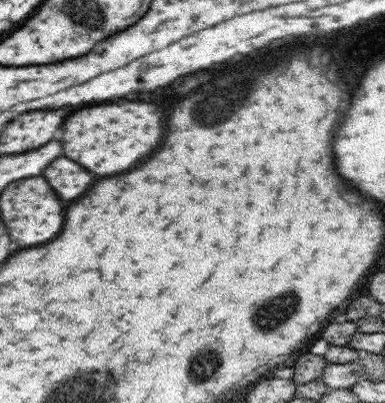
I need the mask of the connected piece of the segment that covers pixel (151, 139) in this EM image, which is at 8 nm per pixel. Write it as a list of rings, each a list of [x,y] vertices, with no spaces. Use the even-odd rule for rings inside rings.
[[[130,102],[124,106],[94,106],[76,112],[64,124],[62,148],[64,154],[82,164],[86,170],[112,176],[116,172],[126,172],[140,164],[148,154],[152,154],[164,138],[164,112],[156,104]]]

